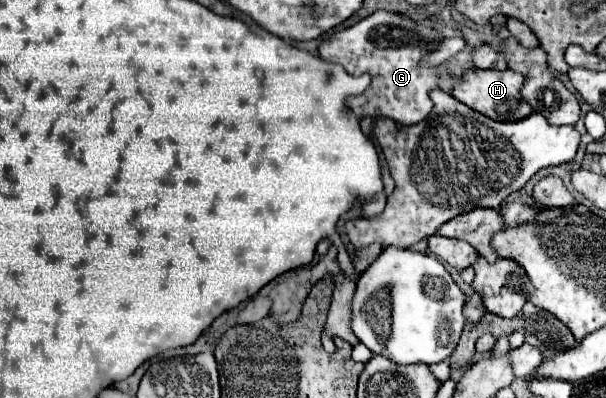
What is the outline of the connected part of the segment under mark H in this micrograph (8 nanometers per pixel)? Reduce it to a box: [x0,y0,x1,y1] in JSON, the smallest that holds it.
[451,68,533,122]

